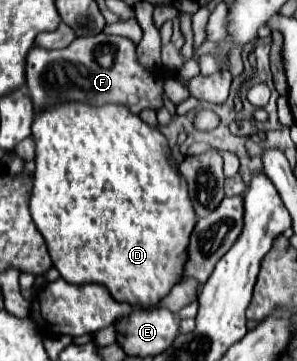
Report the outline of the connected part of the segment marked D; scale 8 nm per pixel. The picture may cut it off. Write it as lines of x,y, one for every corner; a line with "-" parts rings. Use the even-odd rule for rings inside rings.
68,101
68,103
56,103
52,107
46,109
38,109
34,115
34,125
32,125
32,137
36,143
36,171
32,175
32,193
30,193
30,213
32,219
38,227
38,231
42,233
48,253
52,257
54,267
60,271
62,279
66,279
68,283
100,283
104,285
110,295
120,301
120,303
130,303
130,305
142,305
142,307
152,307
156,301
160,301
164,295
170,293
170,289
180,281
180,273
182,273
182,265
186,259
186,245
188,245
188,237
194,229
196,223
196,215
188,197
188,185
186,179
178,173
178,167
172,165
172,153
168,147
166,137
160,133
158,127
152,127
148,123
144,123
138,115
130,113
130,109
126,109
126,105
116,105
116,103
108,103
108,105
88,105
88,103
78,103
78,101

